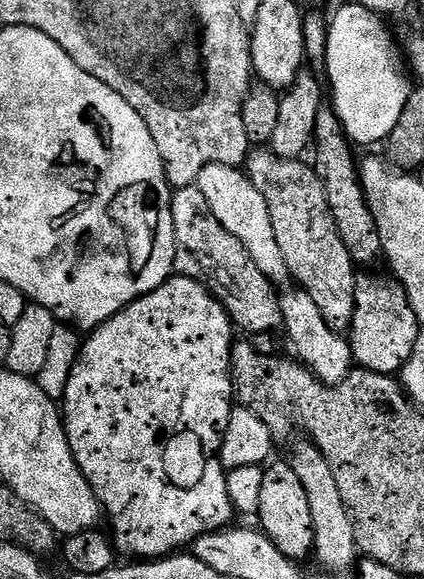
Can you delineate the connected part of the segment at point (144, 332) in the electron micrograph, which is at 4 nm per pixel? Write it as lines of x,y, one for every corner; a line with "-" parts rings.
181,275
171,276
169,281
164,282
161,287
156,291
152,291
148,295
144,295
140,299
136,299
126,309
122,309
112,319
108,319
103,325
99,325
97,329
93,330
85,338
82,353
78,357
76,367
72,371
72,379
68,379
68,387
66,388
66,396
62,398
60,402
60,412
64,418
64,424
66,426
66,438
68,443
72,447
72,455
76,459
76,463
80,467
80,471
84,475
84,479
88,479
88,483
92,487
92,491
98,497
98,504
102,506
104,510
105,520
110,520
109,532
112,534
112,540
114,542
115,550
119,554
127,553
127,558
130,559
161,559
177,554
185,547
193,546
194,542
199,537
208,535
209,533
216,533
220,529
225,529
231,524
232,519
235,520
236,514
232,507
232,499
228,499
228,487
226,486
227,470
222,468
222,461
218,457
218,452
222,446
222,435
226,432
228,427
228,419
230,418
230,410
235,404
236,398
234,396
234,380
230,377
230,350
234,348
234,342
236,340
236,326
231,321
229,314
226,313
226,308
222,306
217,297
212,296
208,289
205,289
198,281
193,281
187,277

